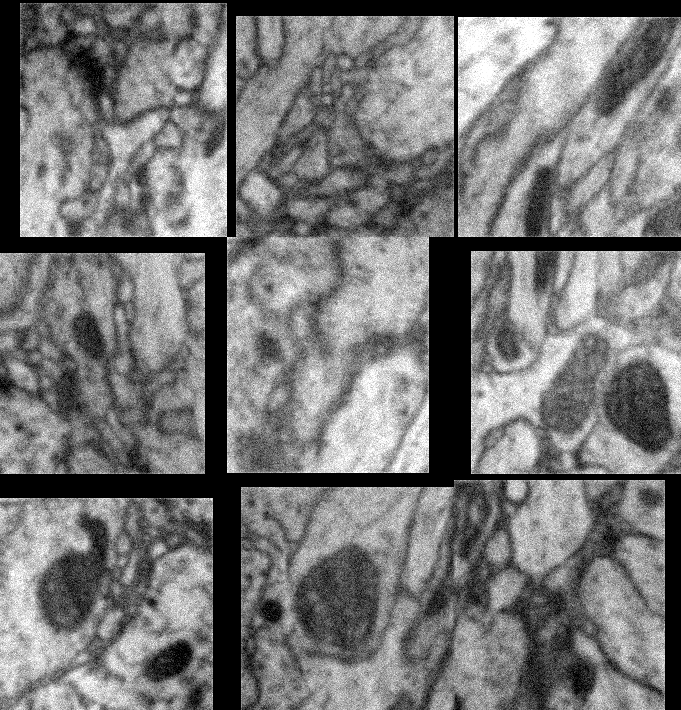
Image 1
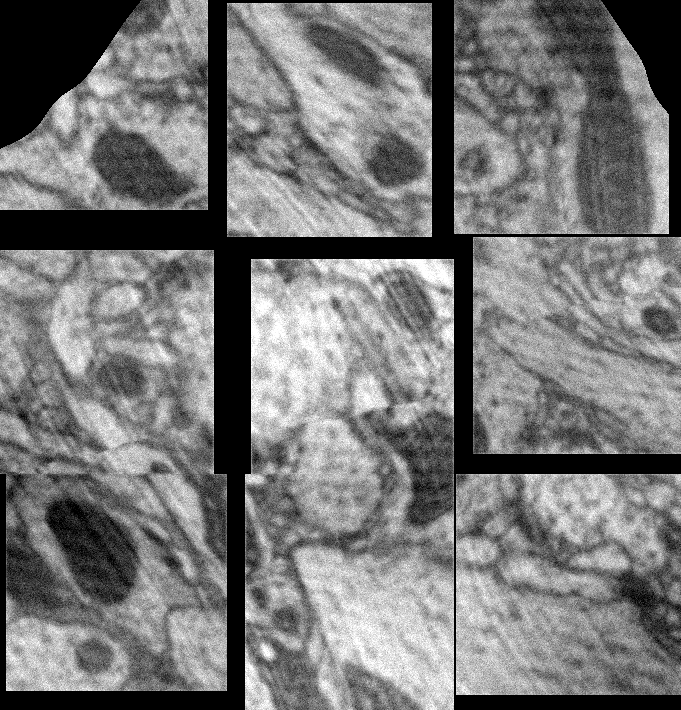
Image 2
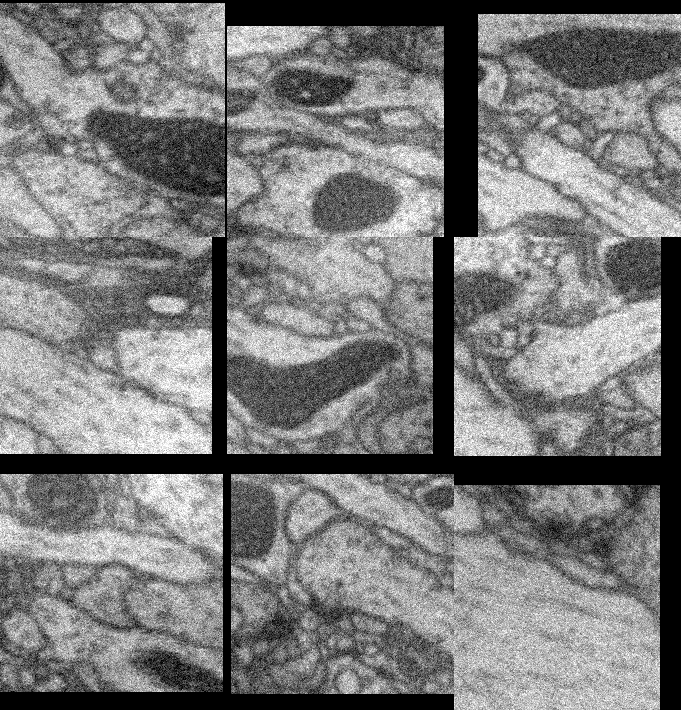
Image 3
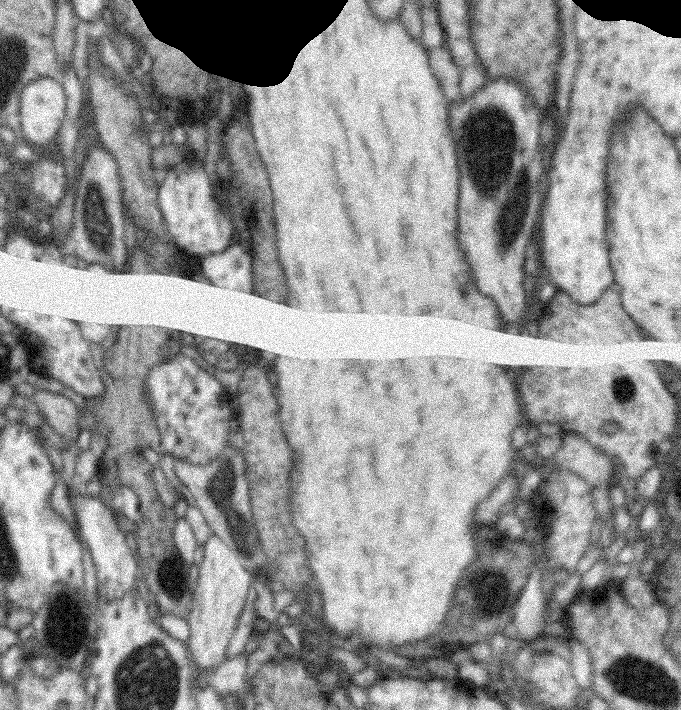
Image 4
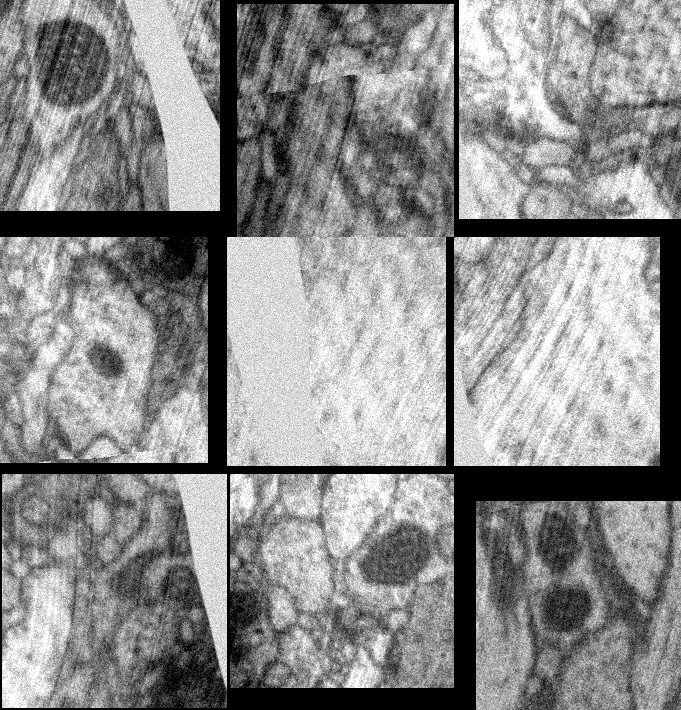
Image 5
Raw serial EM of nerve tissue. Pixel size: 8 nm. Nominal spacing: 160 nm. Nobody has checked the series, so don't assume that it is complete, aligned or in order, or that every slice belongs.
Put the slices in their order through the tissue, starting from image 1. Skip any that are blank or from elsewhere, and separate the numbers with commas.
1, 2, 3, 5, 4

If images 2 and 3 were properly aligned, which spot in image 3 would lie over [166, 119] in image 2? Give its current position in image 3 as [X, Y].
[192, 101]

